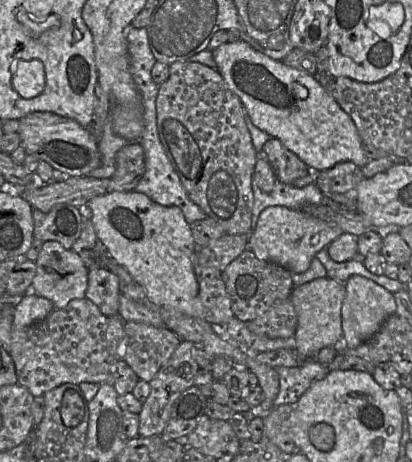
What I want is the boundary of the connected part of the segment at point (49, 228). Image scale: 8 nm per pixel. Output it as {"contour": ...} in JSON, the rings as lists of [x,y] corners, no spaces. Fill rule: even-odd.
{"contour":[[[62,203],[48,212],[33,209],[34,237],[43,242],[57,241],[71,249],[83,230],[83,217],[79,208]]]}

